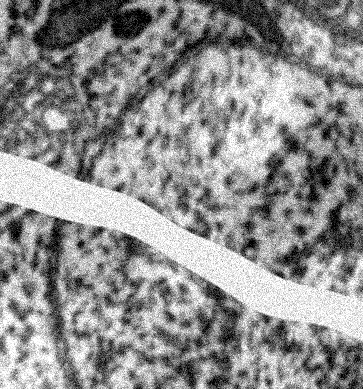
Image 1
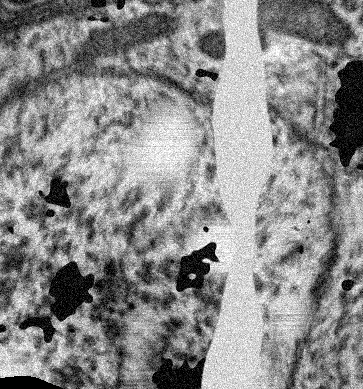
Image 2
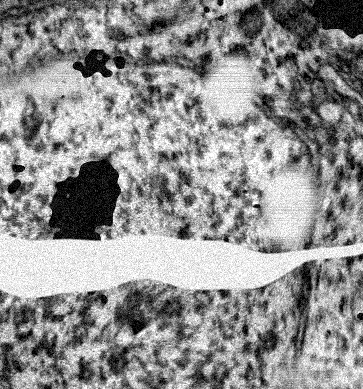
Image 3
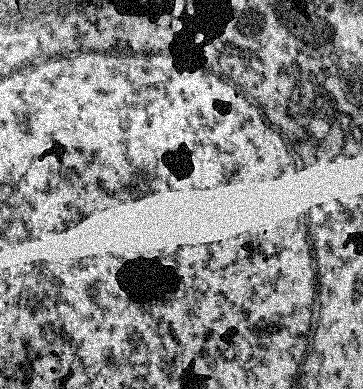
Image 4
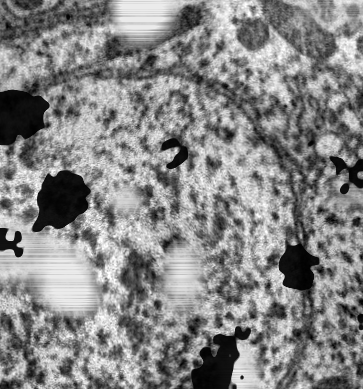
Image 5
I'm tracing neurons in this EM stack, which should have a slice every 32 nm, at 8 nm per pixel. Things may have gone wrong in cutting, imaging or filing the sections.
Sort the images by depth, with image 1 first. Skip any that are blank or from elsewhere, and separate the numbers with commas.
1, 2, 5, 3, 4

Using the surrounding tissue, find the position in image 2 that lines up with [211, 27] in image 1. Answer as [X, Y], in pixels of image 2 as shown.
[144, 66]

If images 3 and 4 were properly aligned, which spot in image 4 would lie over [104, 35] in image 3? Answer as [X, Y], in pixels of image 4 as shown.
[103, 33]

